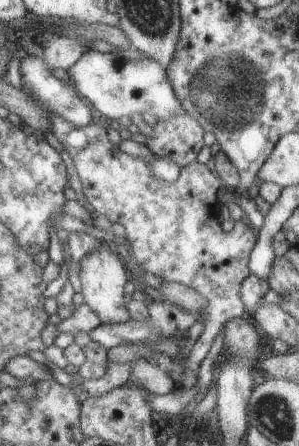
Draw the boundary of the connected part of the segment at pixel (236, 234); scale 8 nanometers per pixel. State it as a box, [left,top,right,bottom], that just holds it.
[21,79,257,391]

